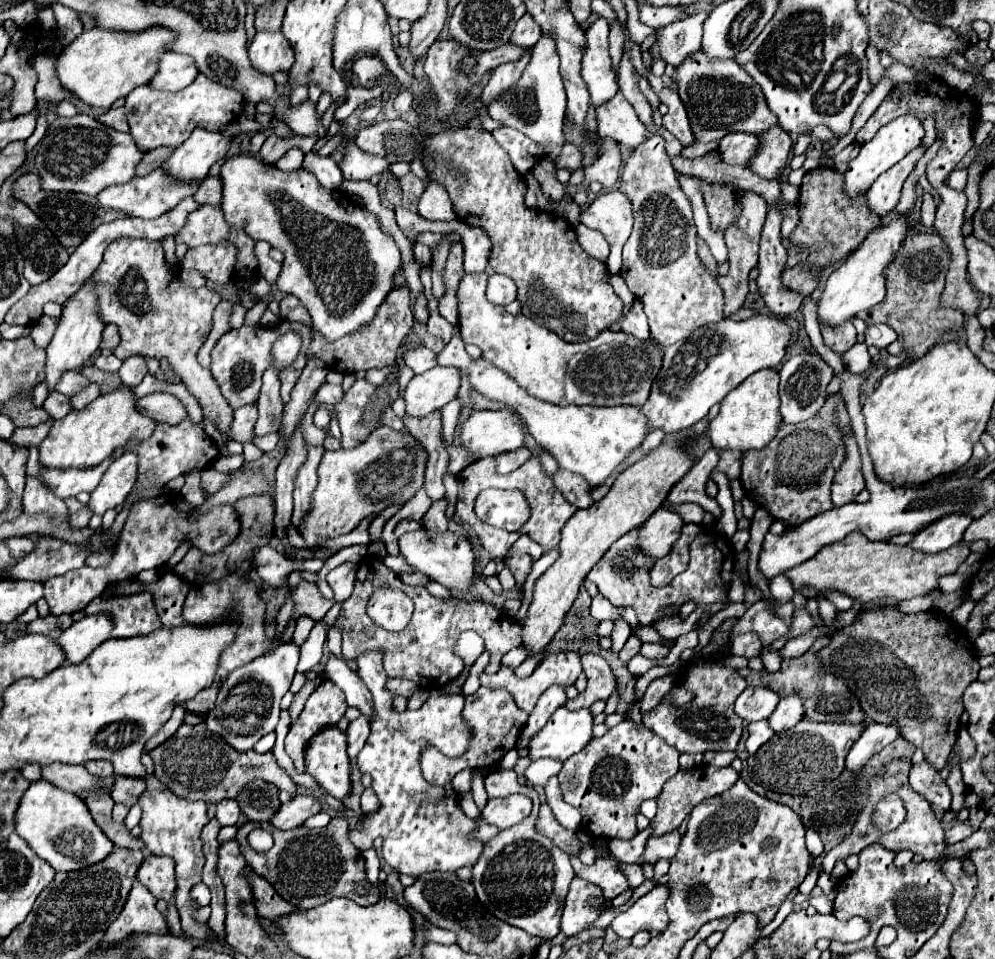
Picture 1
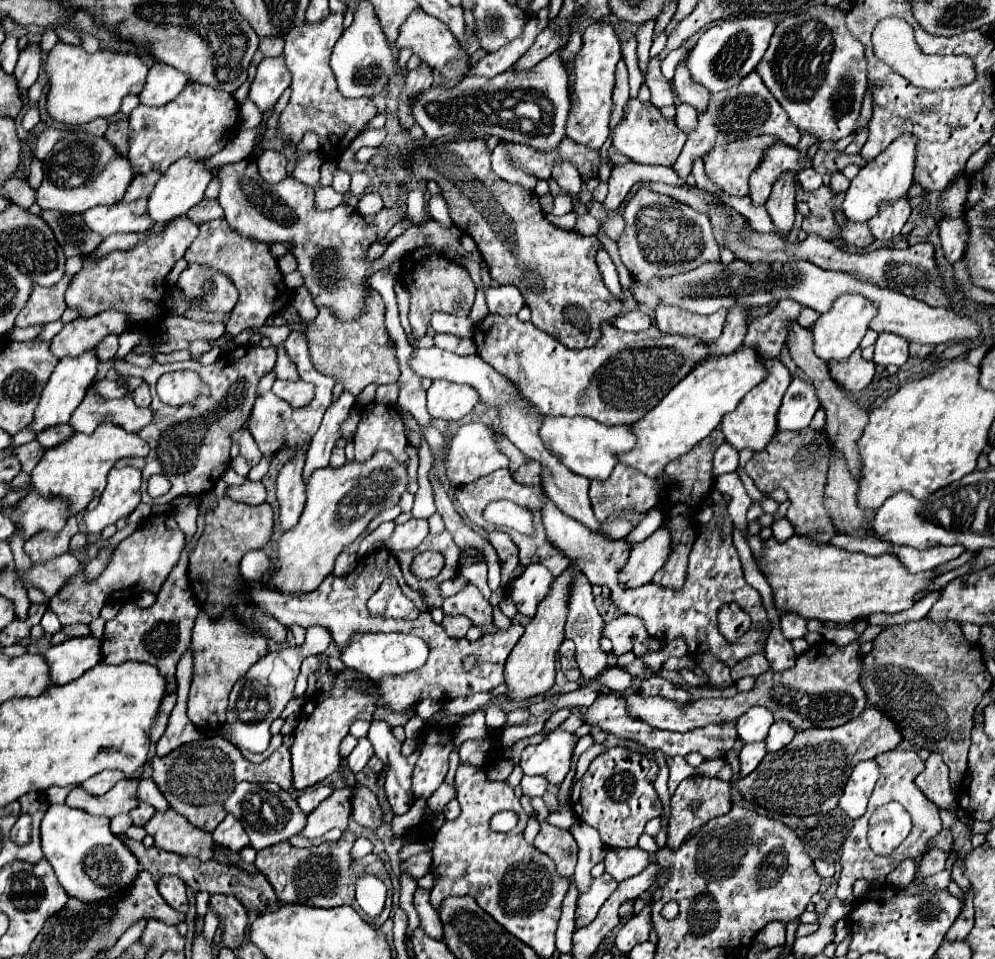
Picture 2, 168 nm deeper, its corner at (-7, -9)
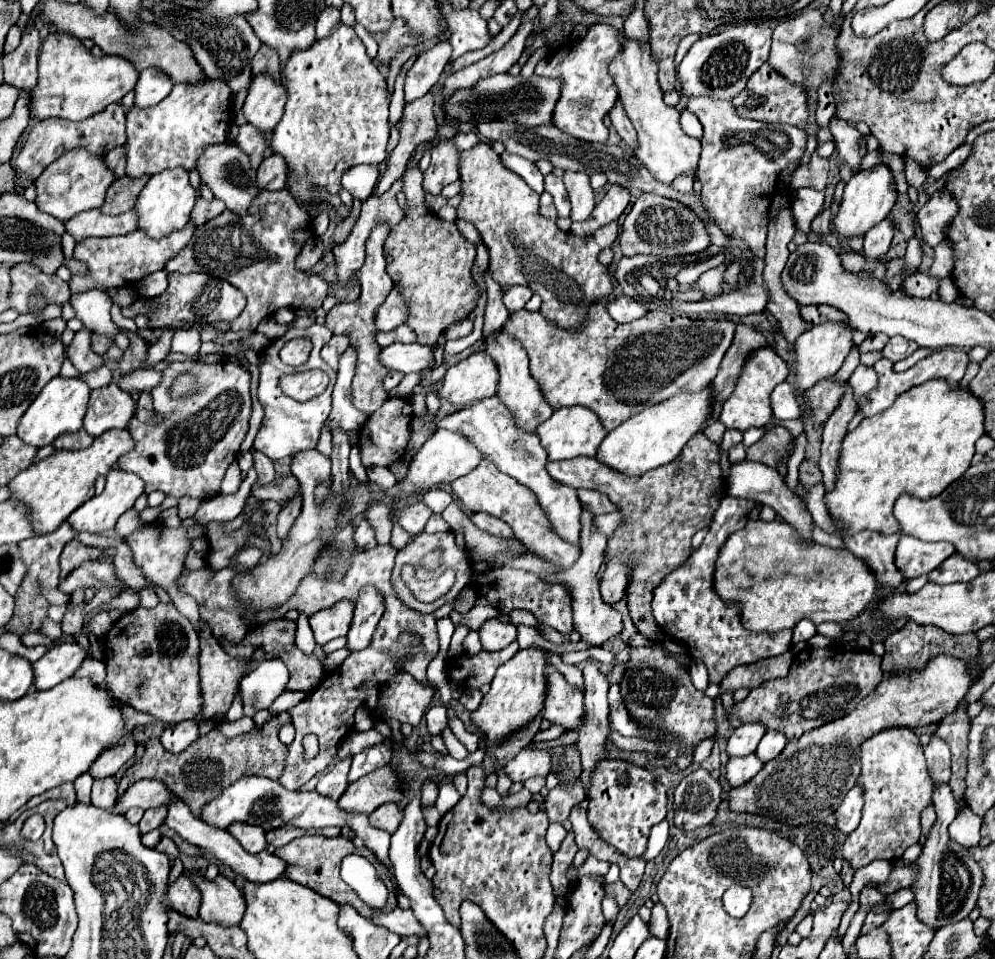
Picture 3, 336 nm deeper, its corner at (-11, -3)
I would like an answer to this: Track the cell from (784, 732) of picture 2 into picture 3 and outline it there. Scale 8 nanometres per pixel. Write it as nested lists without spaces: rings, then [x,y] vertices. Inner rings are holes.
[[[767,731],[763,735],[763,739],[761,739],[761,743],[757,745],[755,753],[765,763],[769,759],[775,759],[783,751],[785,743],[787,743],[787,737],[783,737],[783,733],[771,733],[771,731]]]

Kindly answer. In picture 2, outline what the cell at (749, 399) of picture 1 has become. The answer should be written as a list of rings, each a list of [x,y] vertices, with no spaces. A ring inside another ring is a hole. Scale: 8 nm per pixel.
[[[767,359],[765,367],[767,367],[767,377],[763,379],[763,383],[759,383],[759,387],[755,387],[755,391],[751,391],[751,395],[747,395],[747,399],[743,399],[743,403],[739,403],[739,407],[735,411],[731,411],[731,415],[723,417],[721,431],[725,435],[725,441],[735,445],[737,451],[741,451],[741,449],[761,451],[775,435],[775,429],[777,429],[775,415],[777,415],[781,399],[791,383],[791,373],[779,359]]]

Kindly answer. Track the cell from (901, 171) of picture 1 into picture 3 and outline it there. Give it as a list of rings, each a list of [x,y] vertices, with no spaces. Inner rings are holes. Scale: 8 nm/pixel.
[[[887,217],[883,219],[879,225],[875,225],[875,229],[869,229],[865,233],[865,257],[867,259],[883,259],[889,245],[893,239],[893,221]]]

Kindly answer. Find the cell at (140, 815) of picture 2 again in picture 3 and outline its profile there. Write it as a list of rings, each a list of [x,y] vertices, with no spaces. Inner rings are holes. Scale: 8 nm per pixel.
[[[159,807],[159,809],[147,809],[145,815],[143,815],[143,819],[139,821],[141,833],[157,829],[165,821],[165,815],[167,815],[167,809],[163,809],[163,807]]]

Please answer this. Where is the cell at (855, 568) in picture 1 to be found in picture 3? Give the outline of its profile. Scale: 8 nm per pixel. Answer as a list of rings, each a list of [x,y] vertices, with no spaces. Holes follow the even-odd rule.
[[[749,521],[741,531],[733,533],[721,547],[715,563],[715,591],[725,601],[739,601],[743,625],[751,631],[779,631],[791,629],[799,619],[809,617],[815,625],[823,621],[847,623],[863,613],[877,599],[877,577],[865,561],[859,561],[847,549],[831,549],[819,543],[807,543],[799,531],[785,521]]]

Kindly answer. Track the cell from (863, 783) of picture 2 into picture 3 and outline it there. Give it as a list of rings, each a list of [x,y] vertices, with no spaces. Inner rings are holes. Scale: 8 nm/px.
[[[857,783],[843,799],[839,809],[835,811],[837,815],[837,829],[845,835],[849,835],[861,821],[861,811],[863,811],[863,787]]]

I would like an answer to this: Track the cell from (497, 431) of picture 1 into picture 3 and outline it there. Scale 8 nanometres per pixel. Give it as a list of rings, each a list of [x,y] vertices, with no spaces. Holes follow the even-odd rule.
[[[437,429],[435,435],[417,451],[405,479],[397,485],[397,489],[399,489],[401,497],[409,497],[415,491],[427,491],[441,483],[451,483],[453,479],[467,475],[481,461],[483,461],[483,453],[479,453],[479,449],[475,449],[475,445],[471,445],[471,441],[467,441],[467,437],[463,437],[463,433]]]

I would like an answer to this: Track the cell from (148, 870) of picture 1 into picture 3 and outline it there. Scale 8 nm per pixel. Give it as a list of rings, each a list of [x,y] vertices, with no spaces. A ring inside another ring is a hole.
[[[181,875],[175,883],[169,885],[167,903],[171,905],[171,909],[175,909],[187,917],[197,917],[199,903],[201,903],[197,885],[189,877]]]

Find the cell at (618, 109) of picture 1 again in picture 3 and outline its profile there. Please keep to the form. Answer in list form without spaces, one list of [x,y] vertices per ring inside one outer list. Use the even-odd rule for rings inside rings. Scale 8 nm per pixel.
[[[625,41],[623,51],[611,65],[611,75],[619,89],[619,99],[637,131],[635,157],[651,171],[657,181],[671,183],[683,173],[695,173],[701,153],[701,143],[685,135],[679,127],[679,111],[663,103],[663,93],[657,81],[657,63],[651,59],[651,47],[639,45],[637,41]]]

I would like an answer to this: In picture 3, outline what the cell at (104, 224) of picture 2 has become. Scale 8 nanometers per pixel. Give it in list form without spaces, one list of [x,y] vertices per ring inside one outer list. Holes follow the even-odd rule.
[[[91,209],[87,213],[79,213],[71,221],[65,221],[65,229],[75,237],[75,241],[83,241],[87,237],[109,237],[109,235],[127,235],[137,229],[135,209],[121,215],[105,215],[99,209]]]

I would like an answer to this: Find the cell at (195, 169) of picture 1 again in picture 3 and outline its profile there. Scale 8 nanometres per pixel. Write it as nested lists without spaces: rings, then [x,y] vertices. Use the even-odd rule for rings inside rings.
[[[169,169],[163,173],[153,175],[137,199],[137,215],[139,215],[139,229],[143,229],[149,237],[161,239],[175,229],[183,229],[189,221],[189,213],[195,205],[197,191],[189,185],[189,171],[187,169]]]

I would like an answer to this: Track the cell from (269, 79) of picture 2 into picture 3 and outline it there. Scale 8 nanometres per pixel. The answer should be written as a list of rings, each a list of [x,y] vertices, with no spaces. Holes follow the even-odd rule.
[[[259,73],[253,77],[249,95],[243,105],[245,119],[259,127],[263,133],[271,133],[283,115],[287,101],[287,91],[269,73]]]

